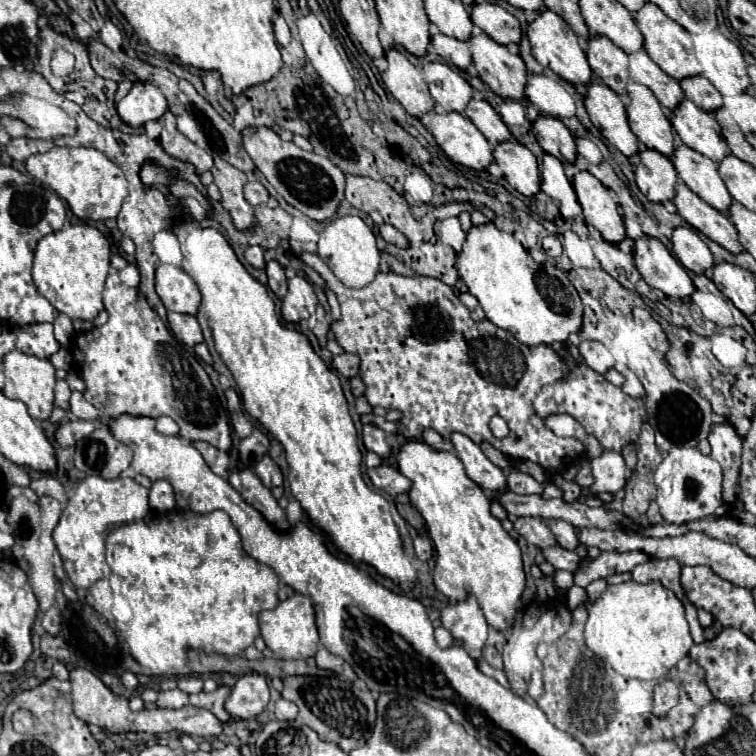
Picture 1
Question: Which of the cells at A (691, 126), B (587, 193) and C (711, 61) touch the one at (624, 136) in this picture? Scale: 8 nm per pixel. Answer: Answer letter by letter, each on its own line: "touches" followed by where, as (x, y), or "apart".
A: apart
B: apart
C: apart

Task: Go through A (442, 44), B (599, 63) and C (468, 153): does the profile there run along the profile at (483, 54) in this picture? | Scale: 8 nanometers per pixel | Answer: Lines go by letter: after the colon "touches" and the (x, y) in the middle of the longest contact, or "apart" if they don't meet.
A: touches (469, 50)
B: apart
C: apart

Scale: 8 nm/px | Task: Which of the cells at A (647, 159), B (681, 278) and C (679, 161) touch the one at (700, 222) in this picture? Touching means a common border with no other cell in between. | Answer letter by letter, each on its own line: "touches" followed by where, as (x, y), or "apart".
A: touches (674, 188)
B: apart
C: touches (702, 198)

